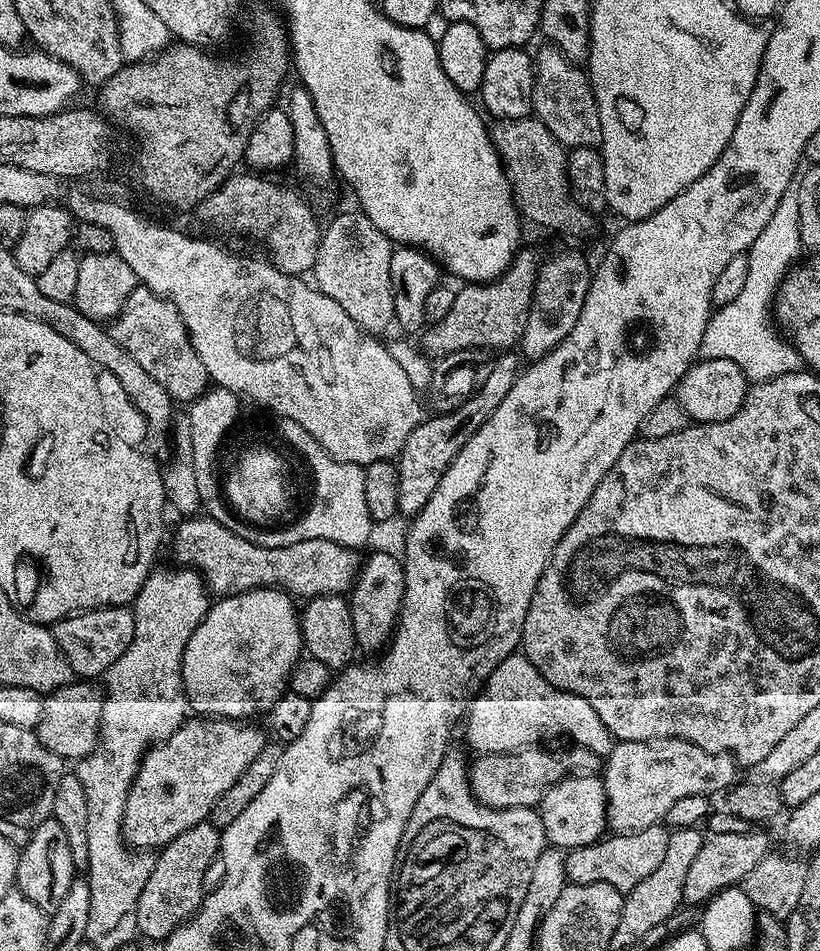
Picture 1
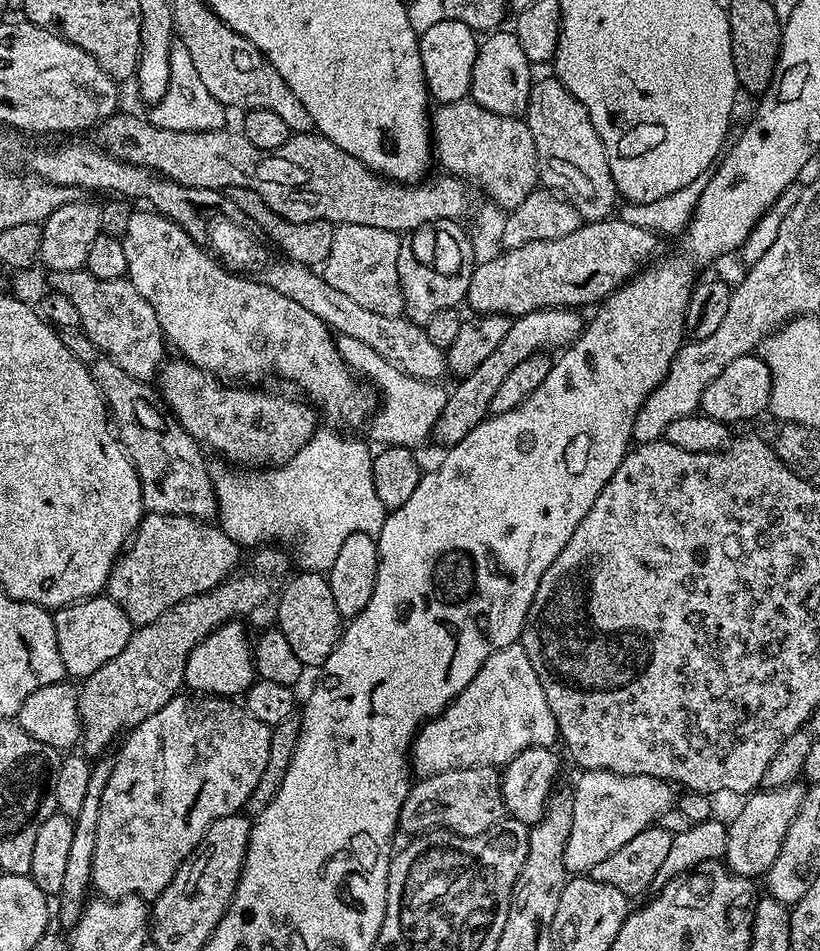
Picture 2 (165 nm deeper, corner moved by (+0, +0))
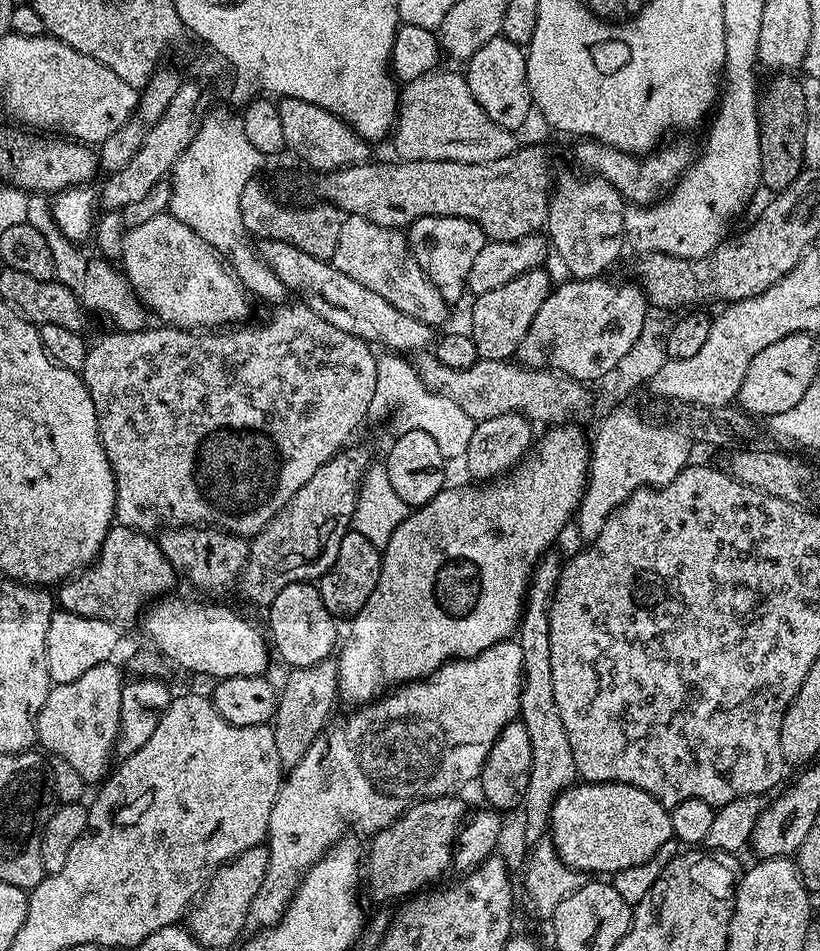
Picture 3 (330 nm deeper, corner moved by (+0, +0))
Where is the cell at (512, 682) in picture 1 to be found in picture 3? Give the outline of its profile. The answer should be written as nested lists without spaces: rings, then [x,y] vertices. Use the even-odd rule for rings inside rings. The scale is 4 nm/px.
[[[509,638],[498,642],[494,646],[490,646],[486,650],[482,650],[476,656],[467,658],[453,658],[442,667],[434,670],[429,676],[423,680],[409,680],[407,684],[401,684],[391,690],[385,691],[375,702],[361,704],[345,718],[344,724],[333,723],[327,729],[328,741],[317,742],[312,744],[300,762],[293,768],[287,769],[286,775],[281,779],[280,789],[274,798],[274,806],[270,810],[270,822],[268,823],[268,834],[266,837],[266,847],[268,849],[268,869],[266,870],[266,878],[262,882],[262,886],[258,890],[258,894],[254,898],[254,902],[250,902],[250,910],[248,911],[248,923],[253,929],[268,928],[276,924],[284,915],[285,906],[292,899],[293,893],[300,885],[300,878],[308,871],[312,865],[317,864],[329,848],[333,844],[341,843],[344,831],[347,830],[348,824],[353,824],[360,832],[375,833],[377,830],[384,828],[386,825],[397,820],[402,813],[417,800],[428,800],[431,796],[447,796],[455,793],[456,788],[460,788],[463,784],[468,784],[477,779],[482,770],[482,766],[486,762],[486,754],[490,754],[490,746],[494,746],[494,742],[498,738],[498,734],[502,732],[504,727],[517,719],[520,715],[520,687],[524,684],[524,667],[522,666],[522,650],[519,643],[515,639]]]

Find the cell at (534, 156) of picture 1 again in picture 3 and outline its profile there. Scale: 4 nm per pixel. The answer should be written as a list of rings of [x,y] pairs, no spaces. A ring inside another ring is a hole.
[[[433,70],[413,81],[405,83],[398,96],[398,111],[394,125],[396,136],[396,152],[400,160],[449,160],[450,162],[466,162],[481,164],[494,162],[498,158],[506,158],[506,154],[515,152],[518,141],[515,140],[513,129],[498,126],[478,106],[474,94],[470,94],[470,86],[463,75],[456,72],[440,72]]]

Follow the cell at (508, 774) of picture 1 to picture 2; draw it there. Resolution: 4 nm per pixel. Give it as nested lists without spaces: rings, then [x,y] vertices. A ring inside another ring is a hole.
[[[474,766],[417,779],[400,811],[399,831],[423,834],[441,828],[457,836],[477,836],[490,830],[506,816],[501,775],[499,767]]]

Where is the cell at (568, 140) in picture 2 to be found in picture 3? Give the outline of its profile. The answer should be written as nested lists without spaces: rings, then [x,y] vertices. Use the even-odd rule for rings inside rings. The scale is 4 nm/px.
[[[595,174],[580,176],[564,176],[560,185],[555,185],[548,202],[548,218],[546,221],[546,236],[551,247],[560,255],[562,263],[568,267],[567,275],[577,280],[591,280],[605,275],[604,272],[620,256],[620,251],[626,248],[624,235],[624,210],[626,201],[620,191],[603,176]]]

